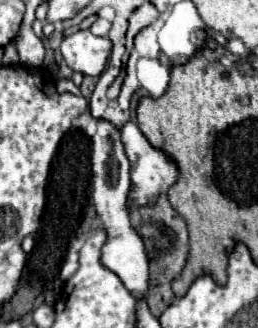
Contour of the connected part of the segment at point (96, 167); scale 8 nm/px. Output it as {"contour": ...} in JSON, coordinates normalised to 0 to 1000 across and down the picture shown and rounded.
{"contour":[[[415,366],[376,372],[376,409],[360,415],[360,616],[376,634],[376,659],[399,677],[399,689],[422,707],[422,732],[399,750],[399,805],[438,823],[469,860],[523,896],[523,902],[562,902],[562,878],[578,866],[578,799],[562,774],[554,732],[523,713],[508,695],[508,671],[484,634],[492,616],[492,585],[508,567],[508,500],[484,476],[477,439],[469,439],[469,402],[438,390]]]}

